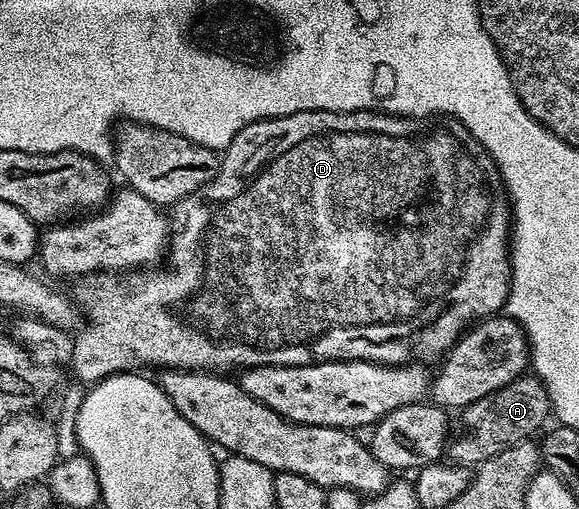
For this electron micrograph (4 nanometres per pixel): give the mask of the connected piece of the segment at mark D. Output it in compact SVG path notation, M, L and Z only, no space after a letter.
M304 111L304 112L303 112L303 113L291 113L291 114L290 114L290 115L281 115L281 116L280 116L280 117L279 117L279 118L278 118L278 119L261 119L261 120L260 120L260 121L259 121L259 122L257 122L257 123L252 123L252 124L251 124L251 125L247 125L247 126L246 126L246 127L245 127L245 128L244 128L244 129L243 129L243 130L241 130L241 131L240 131L240 133L239 133L239 134L237 134L237 136L235 136L235 138L234 138L234 139L232 139L232 140L231 140L231 141L230 141L230 142L229 142L229 144L227 144L227 146L226 146L226 147L225 147L225 148L224 148L224 151L223 151L223 154L222 154L222 155L221 155L221 156L220 156L220 160L221 160L221 168L220 168L220 169L219 169L219 173L218 173L218 174L217 174L217 176L216 176L216 177L215 177L215 178L213 178L213 180L212 180L212 181L210 181L210 182L209 182L209 183L208 183L208 184L207 184L207 185L203 185L203 186L202 186L202 187L201 187L201 188L200 188L200 189L198 189L198 191L196 191L196 192L195 192L195 193L191 193L191 194L190 194L190 195L188 195L188 196L187 196L187 197L183 197L183 198L182 198L182 199L180 199L180 200L179 200L179 202L178 202L178 203L174 203L174 204L172 204L172 207L171 207L171 210L170 210L170 211L173 211L173 212L171 212L171 213L170 213L170 212L168 212L168 215L167 215L167 218L168 218L168 220L169 220L169 222L170 222L170 224L171 224L171 238L170 238L170 241L169 241L169 246L168 246L168 248L167 248L167 263L168 263L168 259L169 259L169 267L165 267L165 266L166 266L166 265L161 265L161 266L158 266L158 267L157 267L157 268L156 268L156 269L145 269L145 270L142 270L142 271L141 271L141 272L140 272L140 273L137 273L137 274L134 274L134 275L133 275L133 276L132 276L132 277L129 277L129 278L133 278L133 277L134 277L134 279L129 279L129 280L127 280L127 281L126 281L126 283L125 283L125 284L123 284L123 283L116 283L116 281L115 281L115 280L113 280L113 279L116 279L116 278L114 278L114 276L113 276L113 275L112 275L112 274L109 274L109 273L105 273L105 274L101 274L101 273L94 273L94 274L92 274L92 275L82 275L82 276L80 276L80 278L78 278L78 279L77 279L77 280L76 280L76 282L74 282L74 283L77 283L77 284L75 284L75 285L74 285L74 287L73 287L73 291L74 291L74 292L73 292L73 291L72 291L72 294L73 294L73 295L74 295L74 296L75 296L75 303L76 303L76 306L77 306L77 307L78 307L78 308L79 308L79 311L80 311L80 314L81 314L81 311L82 311L82 313L83 313L83 314L85 314L85 319L86 319L86 321L87 321L87 322L89 322L89 324L87 324L87 325L86 325L86 327L85 327L85 328L83 328L83 329L82 329L82 331L81 331L81 332L79 332L79 331L80 331L80 330L78 330L78 331L77 331L77 332L76 332L76 334L74 334L74 335L73 335L73 358L72 358L72 360L71 360L71 368L72 368L72 367L73 367L73 375L74 375L74 377L75 377L75 378L73 378L73 379L74 379L74 380L76 380L76 382L77 382L77 383L78 383L78 384L81 384L81 385L92 385L92 384L95 384L95 383L97 383L97 382L99 382L99 381L100 381L100 379L105 379L105 378L107 378L107 377L108 377L108 376L109 376L109 375L119 375L119 374L122 374L122 373L133 373L133 372L136 372L136 371L137 371L137 370L138 370L138 369L149 369L149 368L145 368L145 367L157 367L157 368L156 368L156 369L180 369L180 370L182 370L182 371L191 371L191 370L194 370L194 371L204 371L204 372L209 372L209 373L213 373L213 372L216 372L216 371L217 371L217 370L218 370L218 369L225 369L225 368L221 368L221 367L237 367L237 368L236 368L236 369L248 369L248 368L251 368L251 367L298 367L298 366L299 366L299 365L311 365L311 364L312 364L312 363L327 363L327 362L329 362L329 360L331 360L331 359L366 359L366 361L367 361L367 362L368 362L368 363L384 363L384 364L386 364L386 365L405 365L405 364L408 364L408 363L409 363L409 362L410 362L410 360L412 360L412 359L409 359L409 358L411 358L411 357L412 357L412 355L413 355L413 354L417 354L417 355L422 355L422 357L423 357L423 358L425 358L425 359L433 359L433 358L435 358L435 357L436 357L436 355L438 355L438 357L441 357L441 356L444 356L444 355L445 355L445 354L446 354L446 352L448 352L448 350L449 350L449 348L450 348L450 347L452 347L452 346L453 346L453 344L454 344L454 343L456 343L456 342L457 342L457 340L458 340L458 339L460 339L460 338L461 338L461 336L462 336L462 334L463 334L463 332L464 332L464 331L465 331L465 330L466 330L466 328L468 328L468 327L469 327L469 326L470 326L470 325L473 325L473 324L476 324L476 323L477 323L477 322L478 322L478 321L480 321L480 320L482 320L482 319L484 319L484 318L486 318L486 317L493 317L493 316L496 316L496 315L497 315L497 314L498 314L498 312L500 312L500 311L501 311L501 310L502 310L502 308L504 308L504 305L505 305L505 302L506 302L506 301L507 301L507 297L508 297L508 296L509 296L509 253L510 253L510 250L511 250L511 204L510 204L510 202L509 202L509 200L508 200L508 198L507 198L507 192L506 192L506 190L505 190L505 184L504 184L504 183L502 183L502 181L501 181L501 174L499 174L499 172L497 172L497 165L496 165L496 163L494 163L494 162L493 162L493 159L492 159L492 157L491 157L491 156L490 156L490 155L488 155L488 154L487 154L487 153L486 153L486 151L485 151L485 147L484 147L484 146L483 146L483 144L482 144L482 143L480 143L480 141L478 141L478 140L477 140L477 139L476 139L476 138L475 138L475 137L474 137L474 136L473 136L473 134L472 134L472 133L470 133L470 131L468 131L468 130L467 130L467 129L466 129L466 127L465 127L465 126L464 126L464 125L462 125L462 124L461 124L461 122L459 122L459 121L458 121L458 119L455 119L455 118L452 118L452 117L426 117L426 118L423 118L423 119L410 119L410 118L408 118L408 117L406 117L406 116L404 116L404 115L402 115L402 114L400 114L400 113L386 113L386 112L383 112L383 111Z

